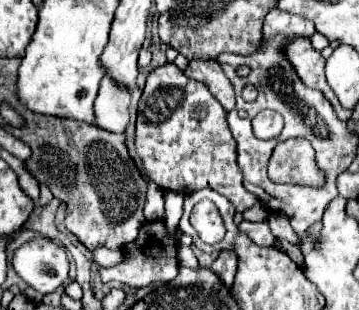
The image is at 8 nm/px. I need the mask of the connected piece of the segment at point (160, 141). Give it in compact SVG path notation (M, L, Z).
M174 63L148 73L138 103L134 145L146 177L162 191L188 195L196 189L210 187L228 197L238 213L258 203L258 197L250 195L242 185L242 173L236 165L236 141L228 131L226 111L210 95L206 85L188 79Z

